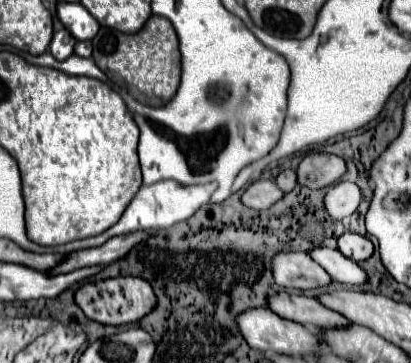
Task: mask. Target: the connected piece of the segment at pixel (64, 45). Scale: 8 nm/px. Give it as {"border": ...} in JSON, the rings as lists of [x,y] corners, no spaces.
{"border":[[[66,29],[56,31],[54,37],[52,37],[52,41],[50,41],[50,53],[52,53],[58,61],[64,61],[66,57],[72,55],[74,43],[76,43],[76,39],[74,39]]]}

